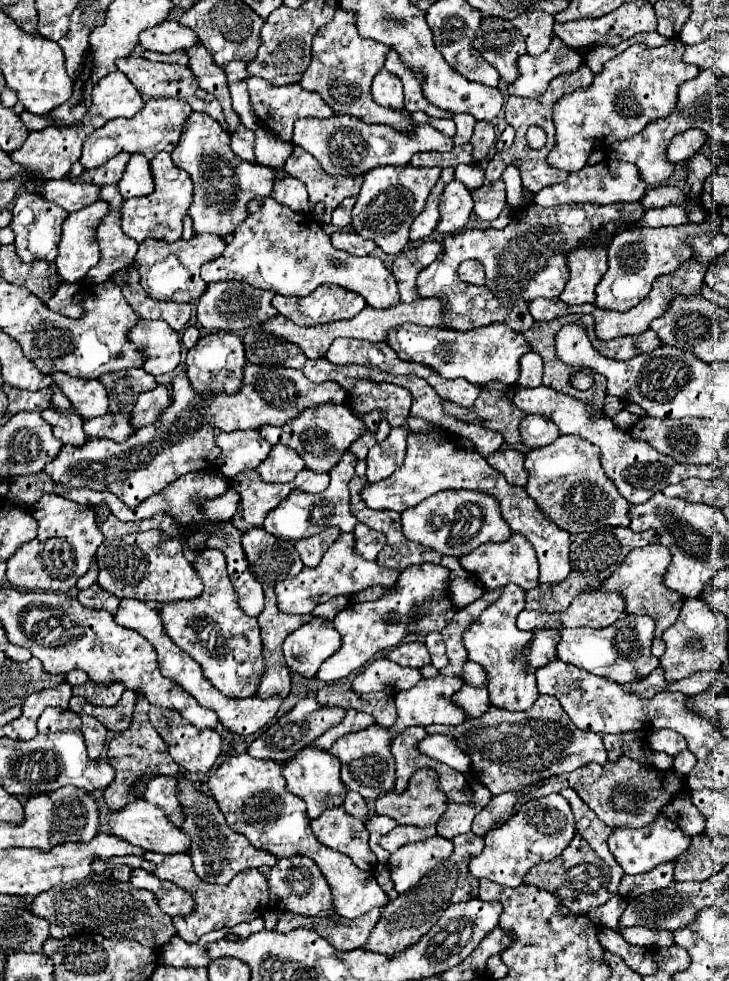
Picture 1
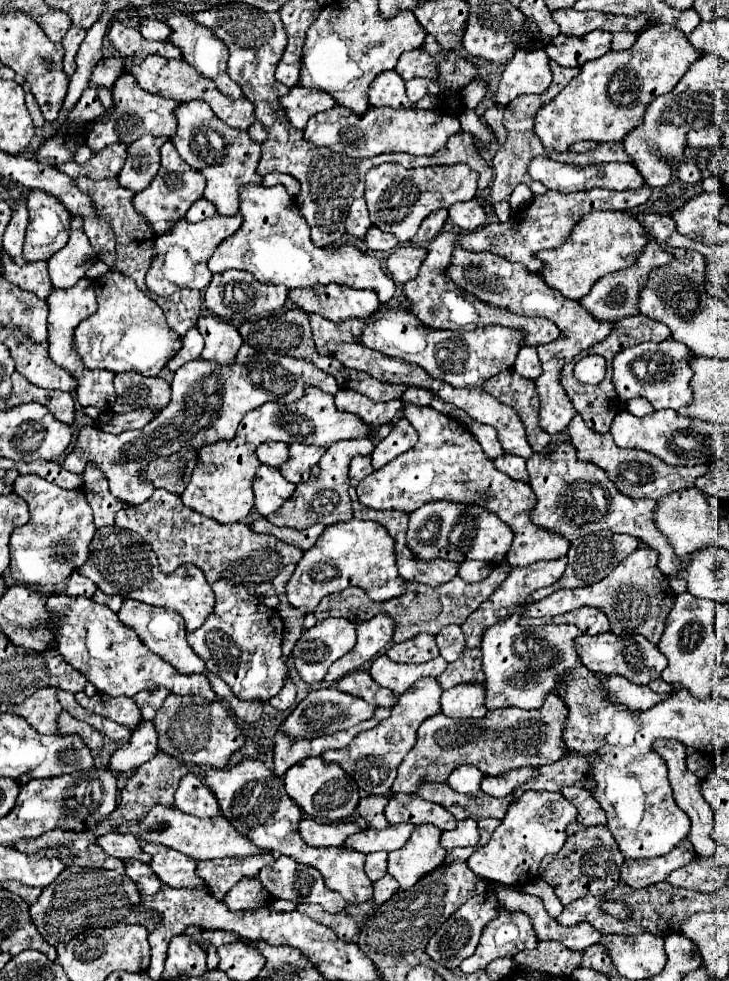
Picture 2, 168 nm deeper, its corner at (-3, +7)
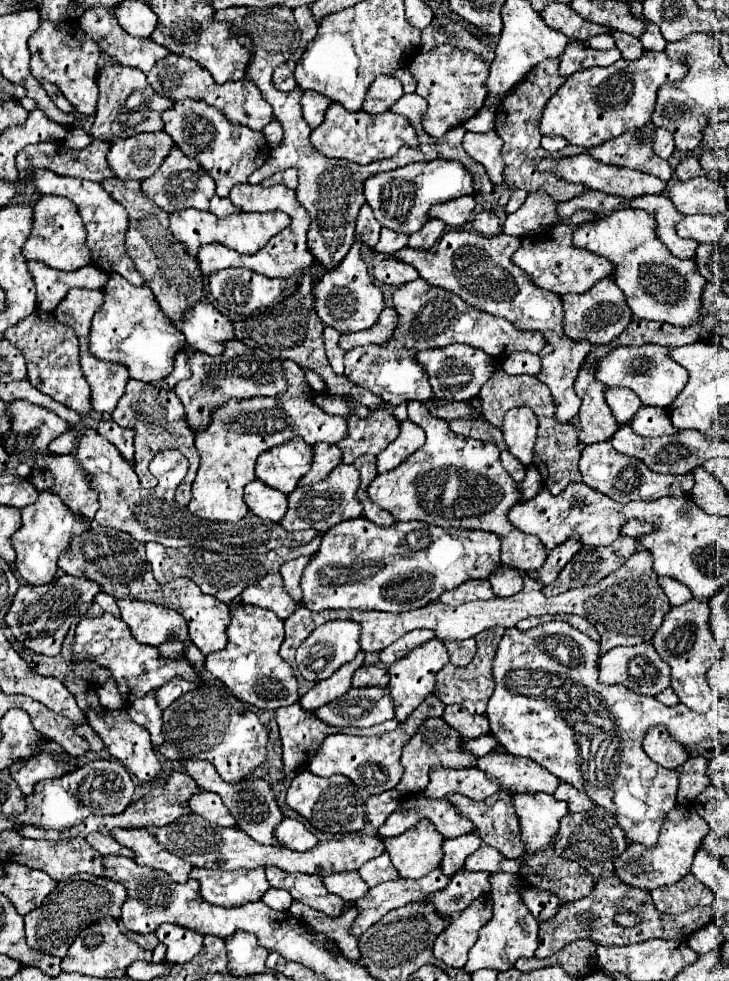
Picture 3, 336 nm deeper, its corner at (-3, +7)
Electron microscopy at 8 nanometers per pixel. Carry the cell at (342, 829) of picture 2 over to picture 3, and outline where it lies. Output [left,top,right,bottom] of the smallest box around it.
[274,819,318,851]

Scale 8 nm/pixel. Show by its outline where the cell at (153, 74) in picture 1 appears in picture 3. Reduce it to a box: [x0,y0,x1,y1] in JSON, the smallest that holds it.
[148,55,272,131]

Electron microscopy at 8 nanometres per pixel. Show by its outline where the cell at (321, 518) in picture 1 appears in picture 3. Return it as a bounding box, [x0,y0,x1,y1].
[280,463,362,533]

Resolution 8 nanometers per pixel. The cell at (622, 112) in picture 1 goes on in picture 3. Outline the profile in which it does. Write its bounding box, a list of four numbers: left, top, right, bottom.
[540,51,688,147]

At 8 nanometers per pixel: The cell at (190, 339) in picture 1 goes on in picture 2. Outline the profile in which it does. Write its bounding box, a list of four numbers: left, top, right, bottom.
[166,327,204,371]

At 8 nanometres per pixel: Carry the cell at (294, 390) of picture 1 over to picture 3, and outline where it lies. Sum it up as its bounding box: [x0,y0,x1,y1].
[174,339,286,433]

